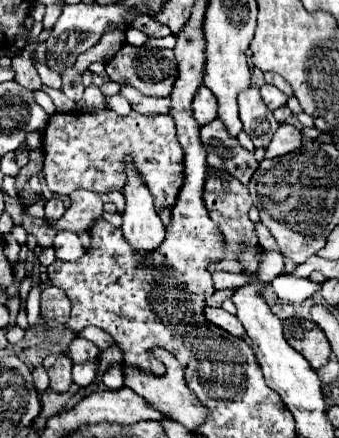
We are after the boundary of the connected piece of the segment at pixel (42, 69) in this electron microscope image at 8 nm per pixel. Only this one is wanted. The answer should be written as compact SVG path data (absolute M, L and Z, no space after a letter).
M35 63L35 67L37 67L39 75L41 75L41 81L43 81L43 85L47 85L47 87L53 87L53 89L62 88L61 75L59 75L57 71L53 71L53 69L49 69L47 65L41 65L41 63Z

